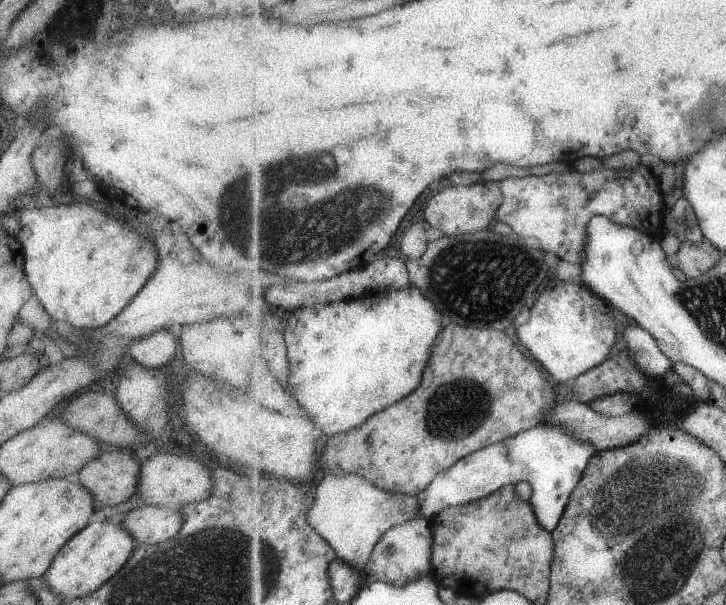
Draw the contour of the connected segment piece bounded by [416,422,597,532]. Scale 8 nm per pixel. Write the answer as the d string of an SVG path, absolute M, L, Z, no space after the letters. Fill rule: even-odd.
M539 423L531 430L520 432L514 437L468 454L451 468L443 470L416 496L421 504L419 512L423 517L433 518L450 506L481 500L502 486L531 482L533 494L530 501L535 516L543 528L553 532L565 514L571 493L581 482L587 464L596 452L597 448L589 440L573 436L567 428Z

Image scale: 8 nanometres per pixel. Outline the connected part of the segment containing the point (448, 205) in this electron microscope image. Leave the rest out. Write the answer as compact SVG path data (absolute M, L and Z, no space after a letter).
M479 181L474 185L447 186L433 195L426 207L426 221L445 235L473 234L489 230L504 201L501 181Z

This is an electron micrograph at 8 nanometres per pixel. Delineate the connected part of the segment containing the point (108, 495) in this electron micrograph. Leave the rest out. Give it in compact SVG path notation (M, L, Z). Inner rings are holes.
M103 447L98 456L84 464L73 479L91 494L96 505L115 506L115 504L126 502L130 496L134 495L137 476L139 476L139 462L135 460L130 450Z

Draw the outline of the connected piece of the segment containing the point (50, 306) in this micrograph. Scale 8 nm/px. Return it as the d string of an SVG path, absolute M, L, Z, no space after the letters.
M71 199L55 202L50 207L35 208L25 203L27 206L20 214L19 230L15 238L23 250L25 278L50 320L67 322L75 331L90 333L94 328L113 320L158 266L159 259L152 234L142 226L133 230L128 225L129 220L135 219L134 212L130 212L125 222L121 222L97 208L91 208L85 202L75 204Z

